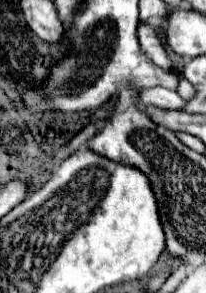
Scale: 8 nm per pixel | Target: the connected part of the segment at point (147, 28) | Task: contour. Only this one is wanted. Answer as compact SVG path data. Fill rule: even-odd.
M148 23L138 25L138 39L140 39L140 45L142 45L144 53L154 63L158 63L158 67L162 67L162 69L172 67L172 63L170 63L170 59L168 59L168 55L164 51L164 45L162 45L162 41L158 37L158 31L152 25L148 25Z

